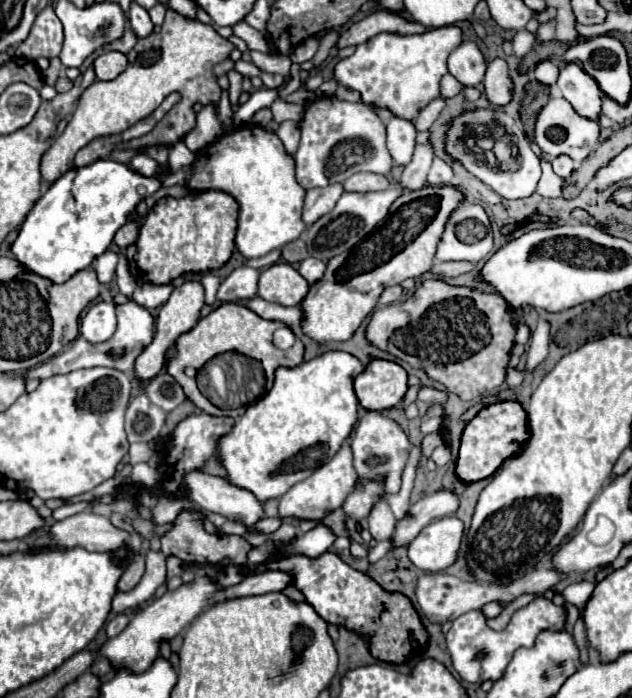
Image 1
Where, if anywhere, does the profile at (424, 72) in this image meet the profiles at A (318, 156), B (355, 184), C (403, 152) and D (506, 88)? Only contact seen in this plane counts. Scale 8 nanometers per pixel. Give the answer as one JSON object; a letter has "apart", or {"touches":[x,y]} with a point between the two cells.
{"A":{"touches":[366,105]},"B":"apart","C":{"touches":[402,118]},"D":"apart"}

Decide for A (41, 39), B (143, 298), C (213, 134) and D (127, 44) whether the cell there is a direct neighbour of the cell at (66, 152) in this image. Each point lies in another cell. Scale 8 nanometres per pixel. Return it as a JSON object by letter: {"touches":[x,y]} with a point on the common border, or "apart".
{"A":"apart","B":"apart","C":{"touches":[208,102]},"D":{"touches":[132,47]}}

